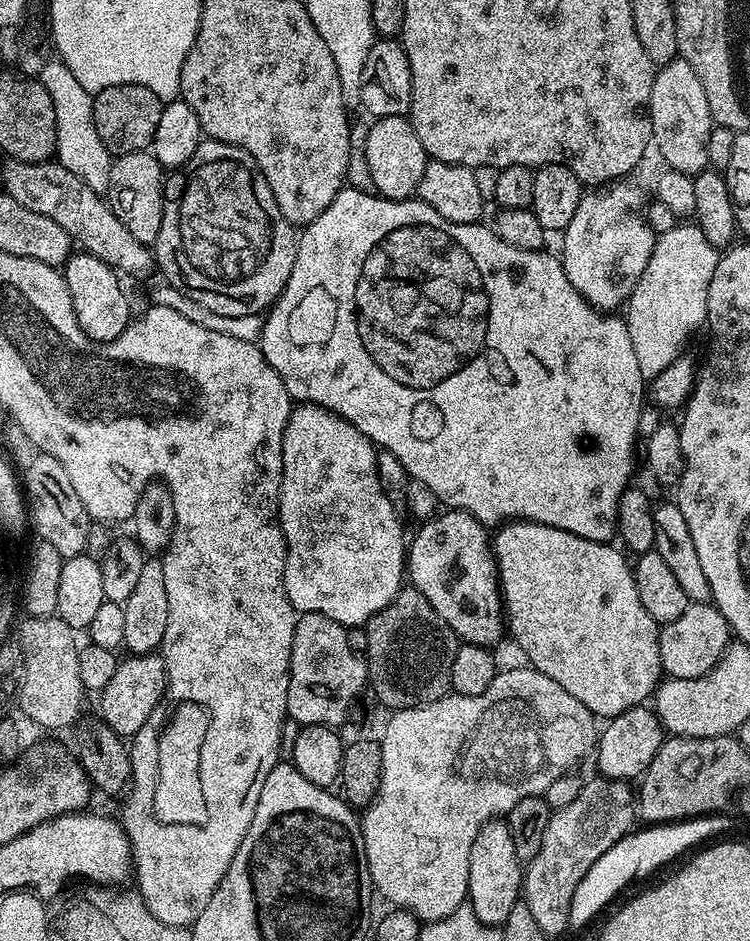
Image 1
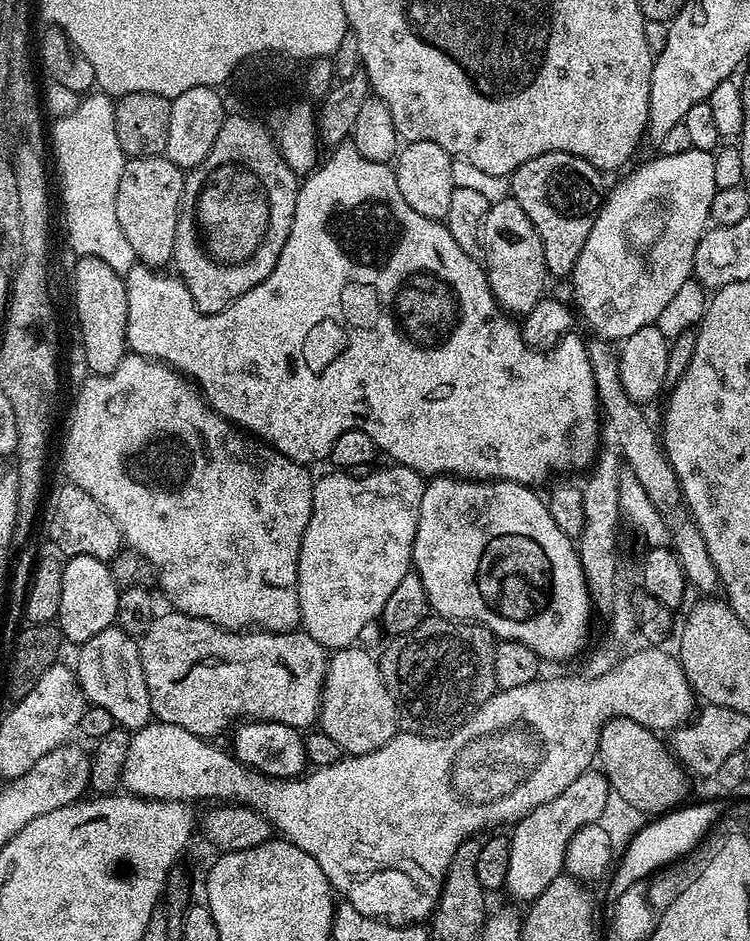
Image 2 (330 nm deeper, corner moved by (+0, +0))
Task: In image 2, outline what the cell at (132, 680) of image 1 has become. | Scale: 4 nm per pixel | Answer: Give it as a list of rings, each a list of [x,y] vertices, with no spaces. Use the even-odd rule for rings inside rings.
[[[168,610],[165,616],[157,615],[153,619],[138,643],[142,670],[146,674],[146,690],[150,690],[152,715],[159,723],[182,726],[182,730],[190,730],[190,734],[205,738],[216,738],[212,736],[219,732],[227,733],[233,725],[243,720],[269,720],[297,730],[317,723],[320,691],[324,688],[329,653],[306,631],[219,628],[208,620]]]

